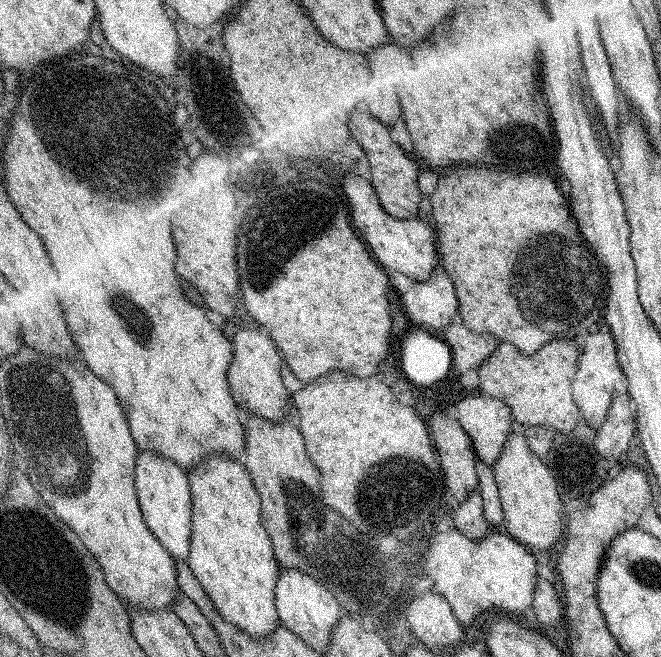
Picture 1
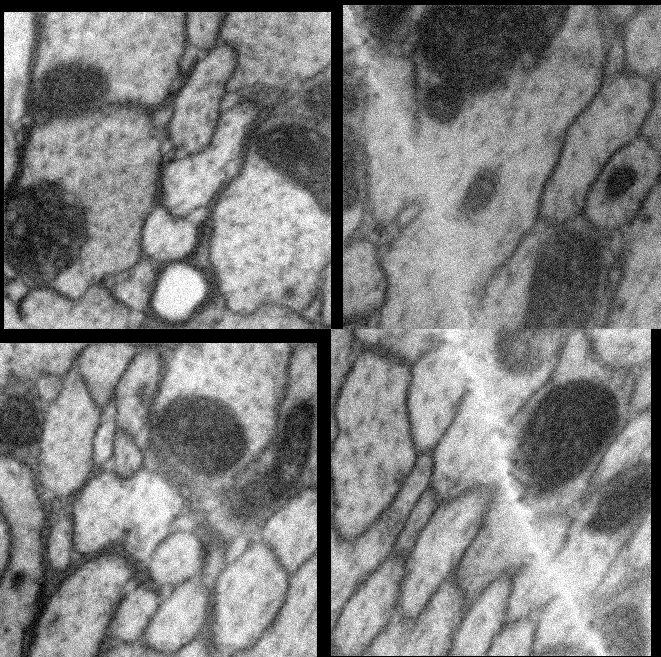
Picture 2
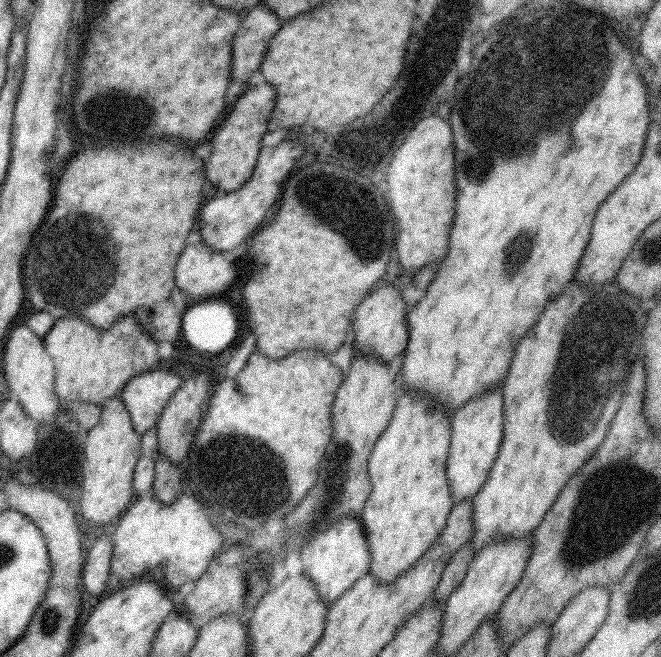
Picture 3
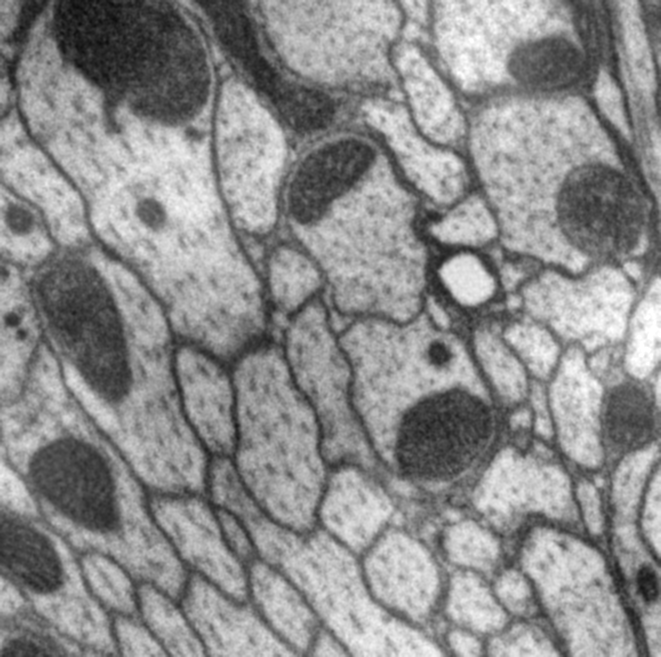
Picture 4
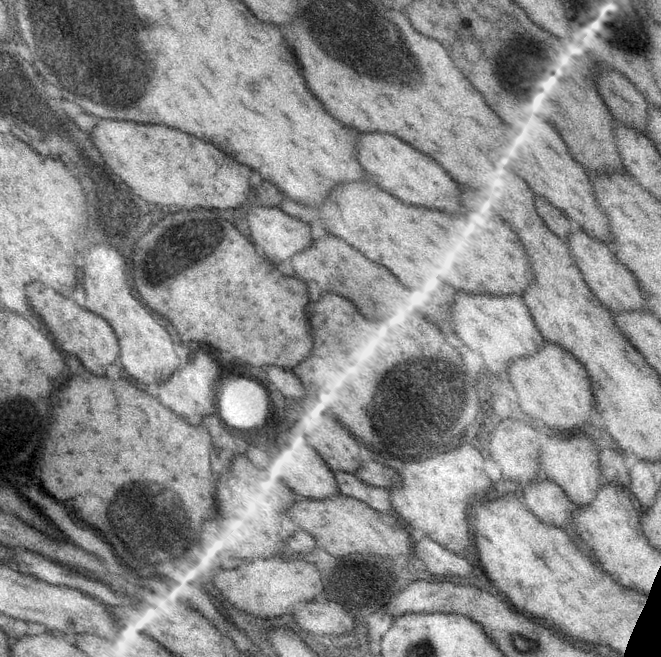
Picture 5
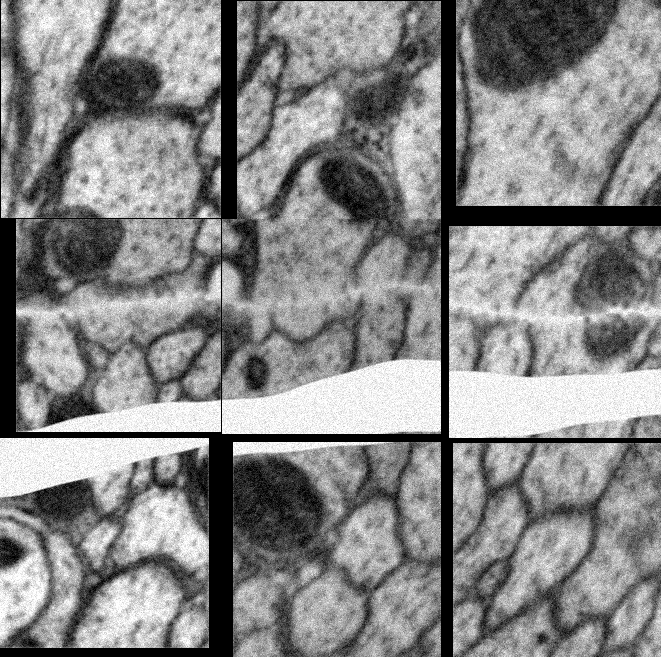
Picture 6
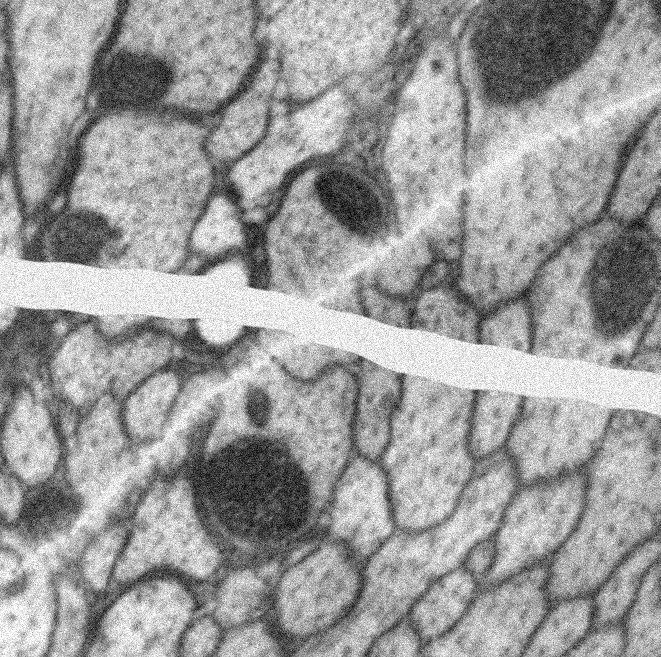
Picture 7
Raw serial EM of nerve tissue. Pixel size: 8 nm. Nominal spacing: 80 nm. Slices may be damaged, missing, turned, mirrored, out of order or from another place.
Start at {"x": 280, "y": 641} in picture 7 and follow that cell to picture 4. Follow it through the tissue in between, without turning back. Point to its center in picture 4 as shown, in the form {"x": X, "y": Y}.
{"x": 468, "y": 602}

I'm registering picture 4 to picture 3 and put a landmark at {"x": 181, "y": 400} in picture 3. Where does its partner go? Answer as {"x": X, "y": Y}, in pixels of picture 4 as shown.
{"x": 502, "y": 356}

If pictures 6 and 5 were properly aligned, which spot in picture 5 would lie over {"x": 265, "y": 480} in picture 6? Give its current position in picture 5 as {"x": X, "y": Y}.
{"x": 395, "y": 401}

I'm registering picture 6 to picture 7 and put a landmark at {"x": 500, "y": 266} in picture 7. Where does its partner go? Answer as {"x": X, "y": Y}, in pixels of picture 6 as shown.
{"x": 488, "y": 269}

